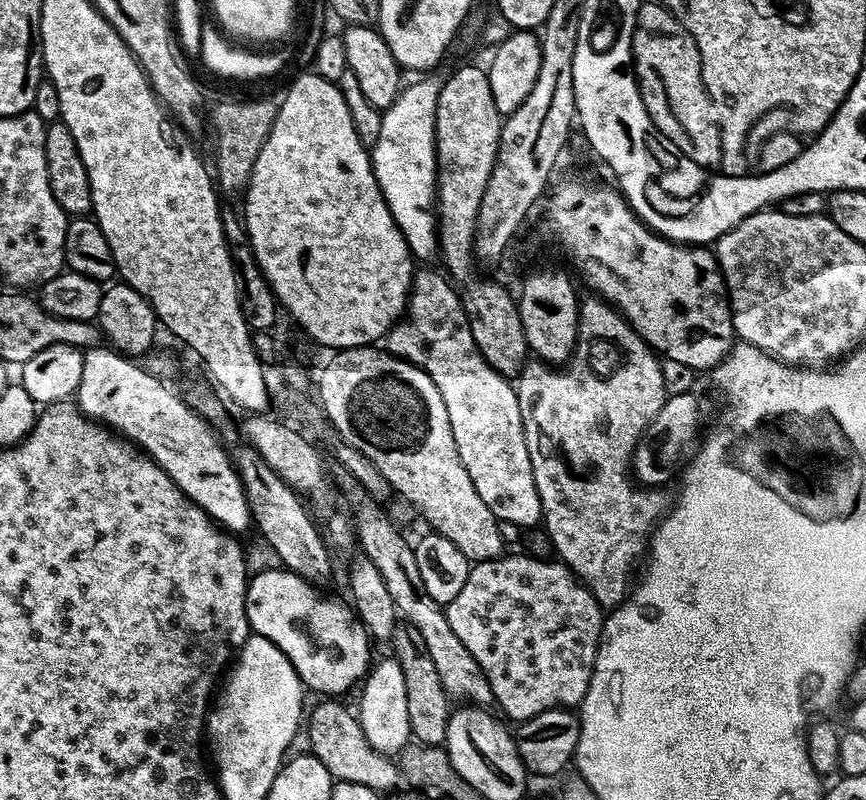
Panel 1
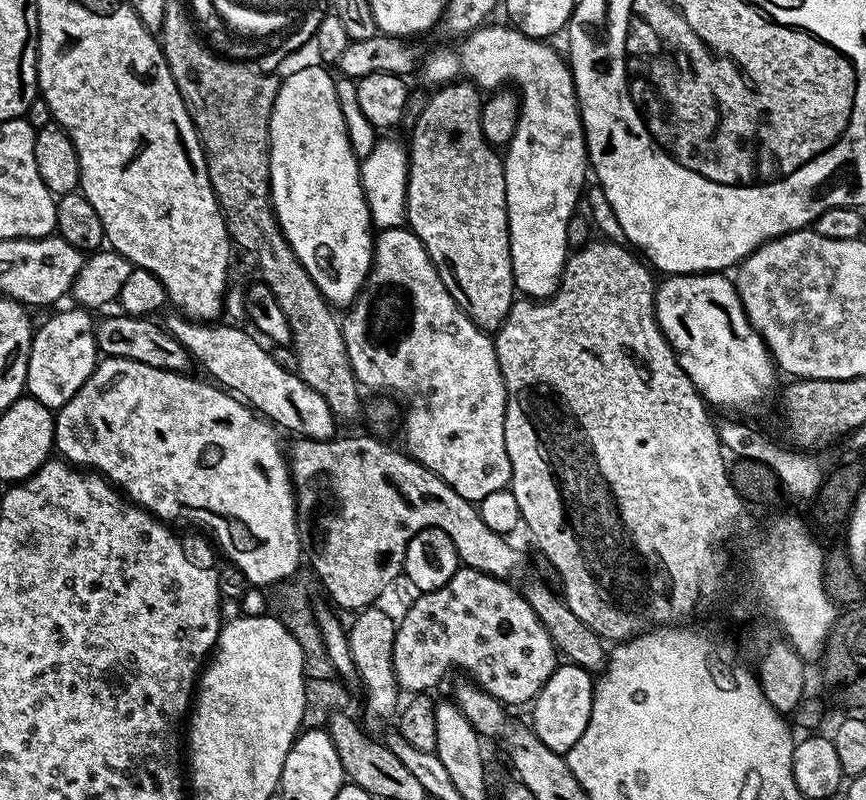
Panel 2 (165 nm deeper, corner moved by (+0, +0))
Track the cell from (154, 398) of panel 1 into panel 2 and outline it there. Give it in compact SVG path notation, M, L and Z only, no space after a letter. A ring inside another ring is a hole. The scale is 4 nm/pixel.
M110 356L101 359L87 382L72 395L70 402L66 402L55 413L55 451L73 466L83 466L85 469L95 470L105 480L118 486L119 491L123 492L132 503L145 508L147 512L157 516L160 520L165 522L189 520L190 523L205 528L205 530L200 530L211 537L219 551L220 548L224 551L225 558L249 580L247 582L249 585L265 586L264 584L276 584L279 580L288 580L295 574L296 567L300 564L302 528L298 523L296 494L292 486L292 474L286 459L286 448L285 445L280 445L281 433L275 424L265 420L263 416L253 411L249 405L233 393L209 382L207 379L204 380L195 380L192 374L183 372L154 370L154 366L146 366L142 362L130 362L126 358Z

